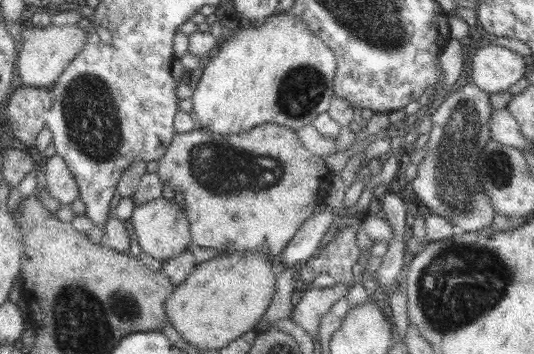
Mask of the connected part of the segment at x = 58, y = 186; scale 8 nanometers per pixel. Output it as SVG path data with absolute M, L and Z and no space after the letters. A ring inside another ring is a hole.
M56 154L44 163L45 190L61 206L78 198L76 182L66 164Z

